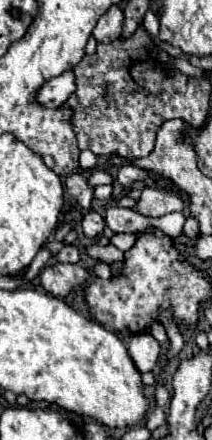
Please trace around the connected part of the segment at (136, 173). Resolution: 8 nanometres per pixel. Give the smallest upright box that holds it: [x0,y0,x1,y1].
[117,164,149,188]

